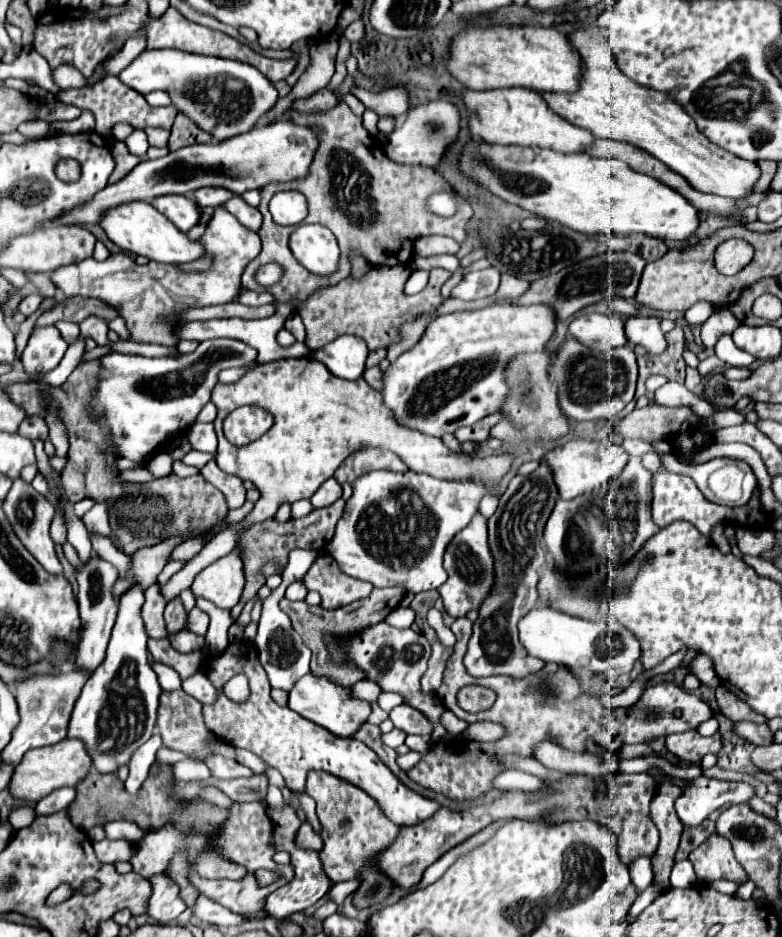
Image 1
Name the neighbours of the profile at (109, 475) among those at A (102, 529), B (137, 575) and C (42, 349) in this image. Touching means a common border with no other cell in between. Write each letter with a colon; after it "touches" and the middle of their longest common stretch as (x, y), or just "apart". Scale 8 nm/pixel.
A: touches (107, 515)
B: touches (158, 542)
C: touches (37, 383)

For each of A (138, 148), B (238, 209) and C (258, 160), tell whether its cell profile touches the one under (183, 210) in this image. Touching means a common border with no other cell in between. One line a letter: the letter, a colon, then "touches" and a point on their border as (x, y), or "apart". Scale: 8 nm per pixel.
A: apart
B: apart
C: touches (170, 195)

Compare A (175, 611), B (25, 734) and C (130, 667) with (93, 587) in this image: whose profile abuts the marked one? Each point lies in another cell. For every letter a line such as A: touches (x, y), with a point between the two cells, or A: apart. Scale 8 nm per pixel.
A: apart
B: touches (81, 671)
C: touches (109, 637)

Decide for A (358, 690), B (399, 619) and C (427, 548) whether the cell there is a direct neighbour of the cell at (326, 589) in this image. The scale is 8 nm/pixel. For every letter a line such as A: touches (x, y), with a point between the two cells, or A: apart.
A: apart
B: apart
C: touches (344, 572)

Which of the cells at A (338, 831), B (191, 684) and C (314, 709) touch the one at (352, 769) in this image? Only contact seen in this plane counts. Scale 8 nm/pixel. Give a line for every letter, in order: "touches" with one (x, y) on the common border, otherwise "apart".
A: touches (357, 788)
B: touches (213, 686)
C: touches (317, 724)

